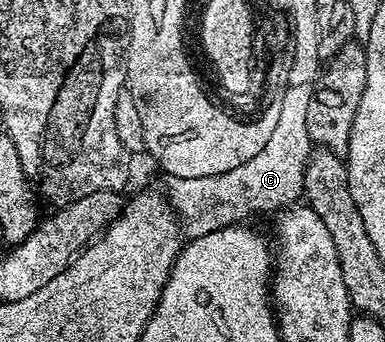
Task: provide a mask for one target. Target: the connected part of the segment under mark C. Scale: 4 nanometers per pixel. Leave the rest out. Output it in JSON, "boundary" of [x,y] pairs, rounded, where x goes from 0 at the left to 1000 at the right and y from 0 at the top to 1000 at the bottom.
{"boundary":[[[810,246],[753,249],[740,263],[722,360],[701,406],[673,453],[642,480],[553,515],[431,512],[423,520],[421,553],[486,702],[613,658],[673,614],[717,617],[748,605],[790,570],[795,474],[813,442],[797,380],[800,307],[808,304],[813,254]]]}

